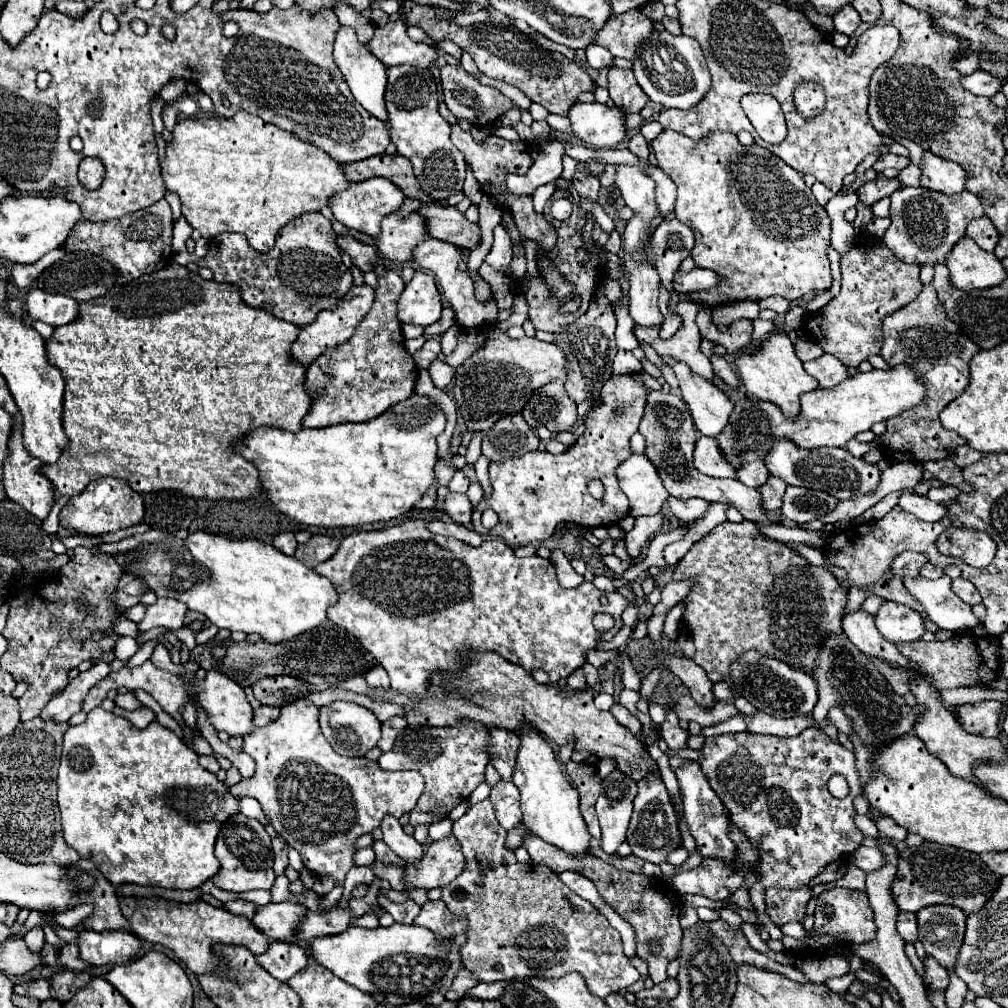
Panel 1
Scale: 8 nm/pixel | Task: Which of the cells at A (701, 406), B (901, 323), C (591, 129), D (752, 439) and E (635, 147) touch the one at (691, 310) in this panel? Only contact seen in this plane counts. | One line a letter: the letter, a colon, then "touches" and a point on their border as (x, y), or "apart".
A: touches (688, 366)
B: apart
C: apart
D: apart
E: apart

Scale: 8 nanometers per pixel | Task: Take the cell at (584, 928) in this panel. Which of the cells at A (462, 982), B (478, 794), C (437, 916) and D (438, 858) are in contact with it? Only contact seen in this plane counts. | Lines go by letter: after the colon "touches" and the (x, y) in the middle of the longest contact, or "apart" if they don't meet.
A: touches (472, 973)
B: touches (479, 800)
C: touches (447, 907)
D: touches (464, 858)

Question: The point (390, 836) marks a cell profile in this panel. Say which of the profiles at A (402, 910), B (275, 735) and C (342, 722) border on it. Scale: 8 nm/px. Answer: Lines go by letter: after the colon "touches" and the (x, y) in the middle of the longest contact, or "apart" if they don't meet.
A: apart
B: touches (387, 816)
C: apart

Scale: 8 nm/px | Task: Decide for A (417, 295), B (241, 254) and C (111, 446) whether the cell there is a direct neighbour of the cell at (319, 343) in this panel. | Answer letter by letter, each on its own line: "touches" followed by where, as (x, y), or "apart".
A: apart
B: touches (328, 307)
C: touches (290, 353)

